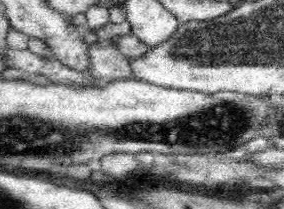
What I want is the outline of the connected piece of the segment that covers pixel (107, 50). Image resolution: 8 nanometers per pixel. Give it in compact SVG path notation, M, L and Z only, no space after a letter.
M98 40L89 47L91 47L92 67L89 70L83 70L86 75L93 75L96 80L106 83L136 79L130 57L122 54L115 44Z

